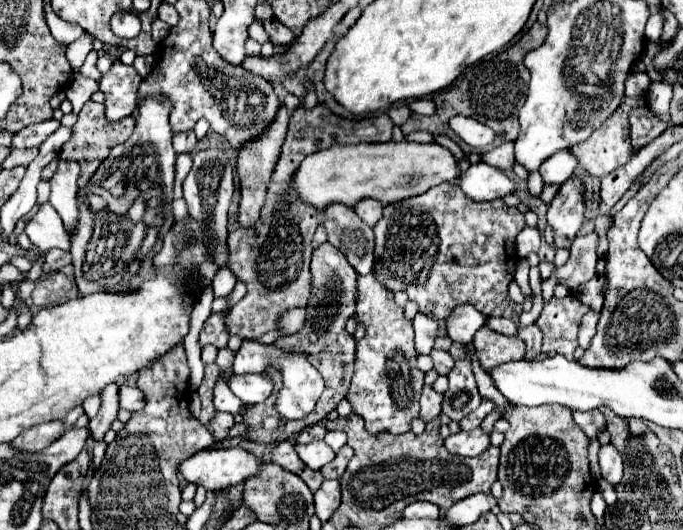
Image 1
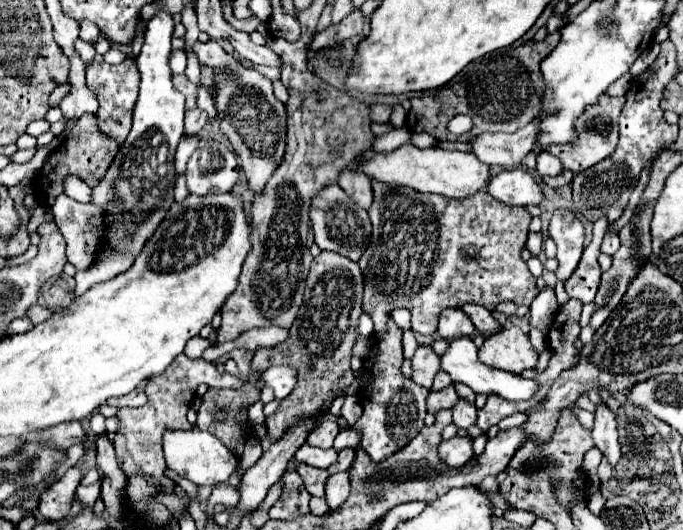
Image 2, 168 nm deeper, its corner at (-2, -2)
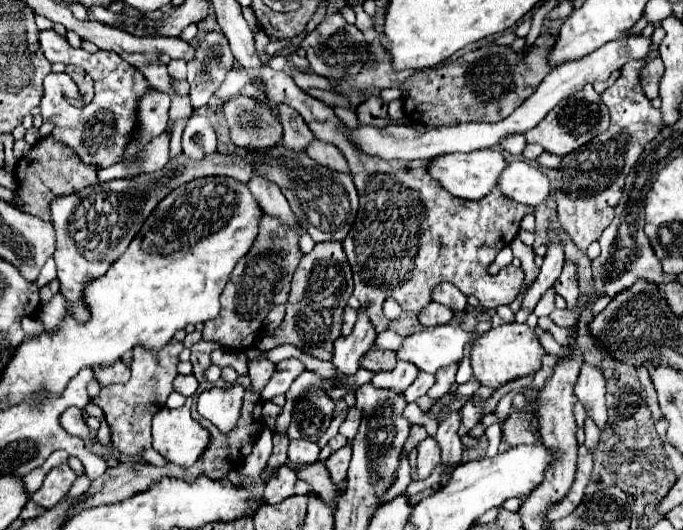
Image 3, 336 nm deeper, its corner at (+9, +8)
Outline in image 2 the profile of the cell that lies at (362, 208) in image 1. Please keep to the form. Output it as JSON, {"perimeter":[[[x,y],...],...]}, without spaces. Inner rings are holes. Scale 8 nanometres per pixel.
{"perimeter":[[[345,168],[345,170],[339,174],[339,182],[337,182],[337,184],[347,192],[347,196],[349,196],[357,206],[363,206],[365,210],[369,210],[371,200],[373,200],[373,188],[371,188],[371,182],[369,182],[367,176],[357,174],[357,172],[351,170],[351,168]]]}

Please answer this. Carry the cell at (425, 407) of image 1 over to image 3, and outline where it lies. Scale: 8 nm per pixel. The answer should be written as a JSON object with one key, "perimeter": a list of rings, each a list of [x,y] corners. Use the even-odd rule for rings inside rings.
{"perimeter":[[[452,364],[452,368],[440,368],[440,372],[436,372],[436,382],[434,386],[428,390],[428,396],[438,400],[440,396],[444,396],[452,382],[454,382],[454,376],[456,376],[456,370],[458,370],[458,364]]]}

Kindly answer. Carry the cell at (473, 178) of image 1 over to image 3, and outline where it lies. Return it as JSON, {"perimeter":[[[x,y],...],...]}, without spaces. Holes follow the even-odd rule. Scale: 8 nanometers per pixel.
{"perimeter":[[[522,160],[510,162],[506,166],[498,178],[498,188],[504,192],[504,196],[528,206],[542,204],[550,194],[548,176]]]}

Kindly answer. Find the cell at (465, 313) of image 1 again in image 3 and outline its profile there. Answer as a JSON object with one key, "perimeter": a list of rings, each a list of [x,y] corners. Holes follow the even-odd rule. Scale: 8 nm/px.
{"perimeter":[[[430,302],[428,308],[422,308],[418,312],[418,322],[426,328],[432,328],[432,326],[440,326],[440,324],[448,324],[452,320],[452,310],[450,308],[444,308],[442,304],[436,304],[436,302]]]}

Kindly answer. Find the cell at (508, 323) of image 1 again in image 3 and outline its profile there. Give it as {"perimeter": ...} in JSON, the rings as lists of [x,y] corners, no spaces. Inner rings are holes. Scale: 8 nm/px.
{"perimeter":[[[438,284],[432,290],[432,300],[448,306],[452,310],[464,310],[466,308],[466,296],[452,284]]]}

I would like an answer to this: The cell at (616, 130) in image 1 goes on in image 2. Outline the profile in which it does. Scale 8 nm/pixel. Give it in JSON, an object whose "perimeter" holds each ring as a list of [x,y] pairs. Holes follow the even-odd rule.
{"perimeter":[[[603,96],[599,100],[597,106],[589,106],[585,110],[585,114],[579,118],[577,122],[577,130],[579,130],[579,138],[571,144],[555,144],[555,146],[547,146],[547,152],[551,152],[553,156],[557,156],[563,166],[567,170],[571,170],[573,174],[579,174],[599,162],[603,162],[605,158],[609,158],[613,152],[615,152],[615,146],[617,146],[617,138],[619,138],[619,114],[621,114],[621,108],[623,108],[623,102],[625,98],[613,98],[613,96]]]}

